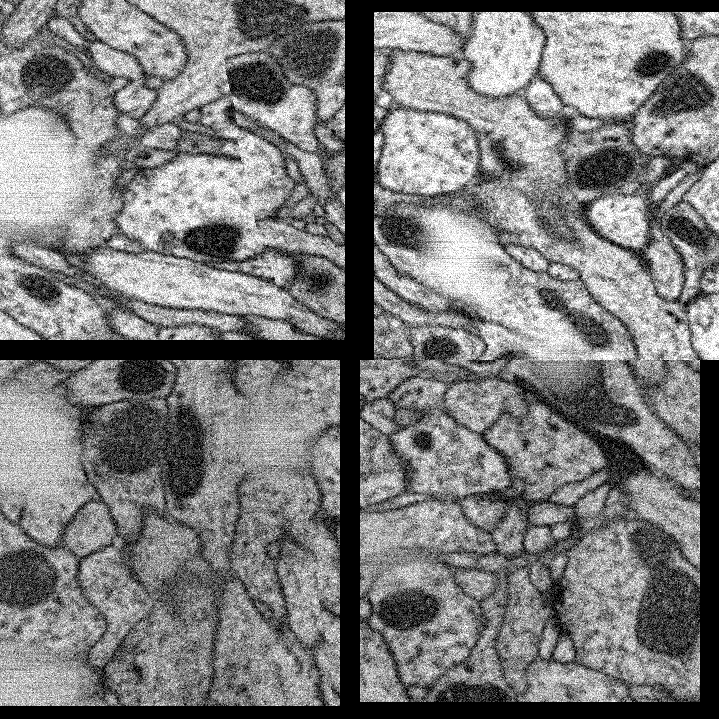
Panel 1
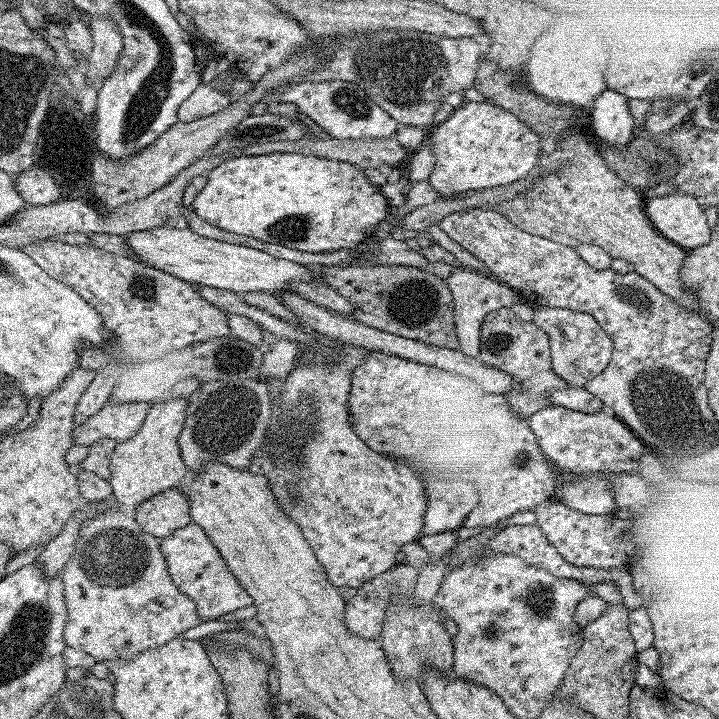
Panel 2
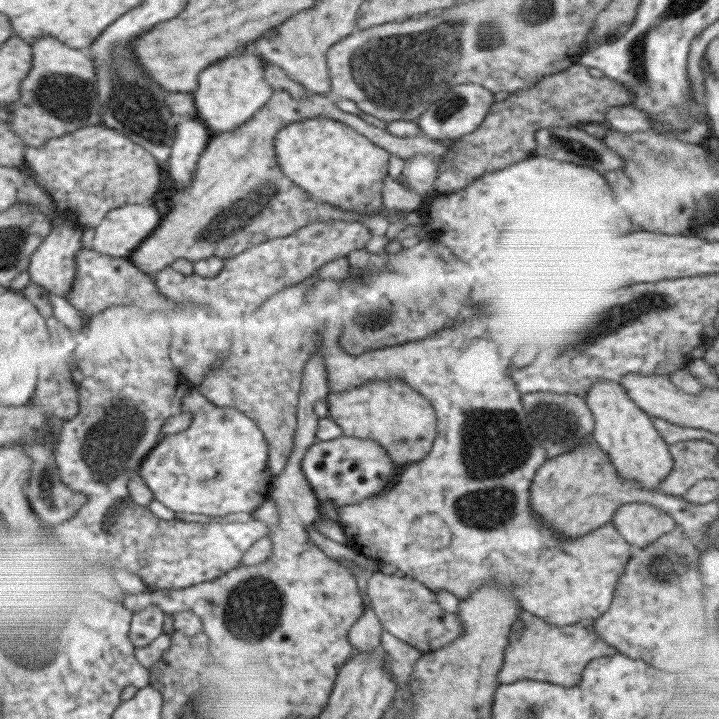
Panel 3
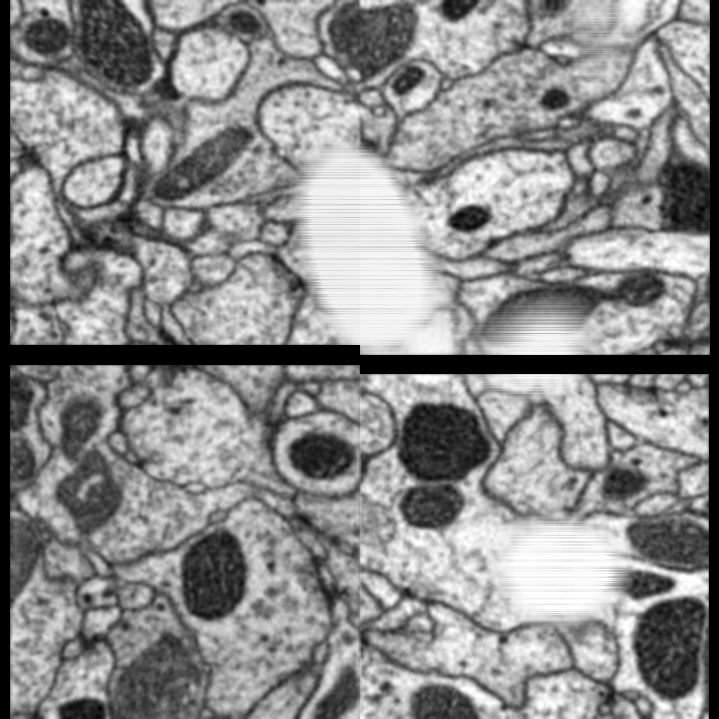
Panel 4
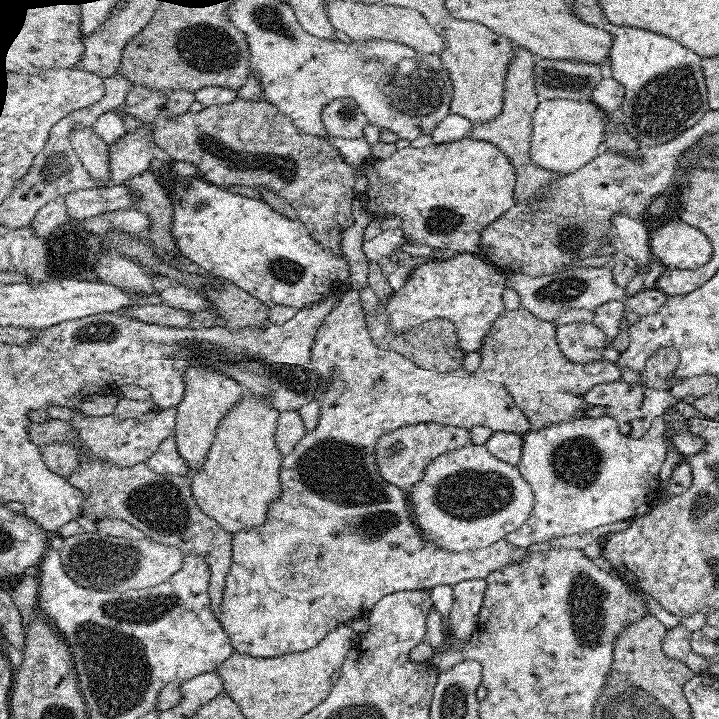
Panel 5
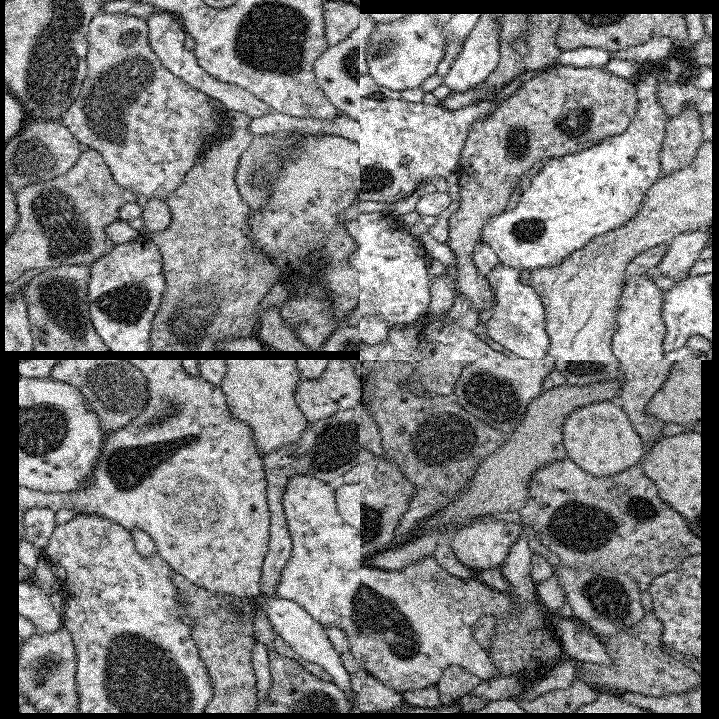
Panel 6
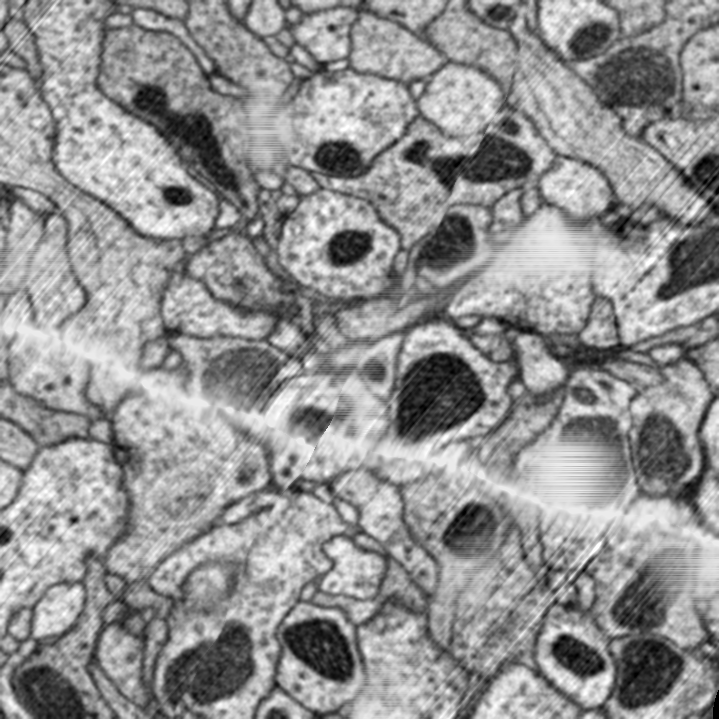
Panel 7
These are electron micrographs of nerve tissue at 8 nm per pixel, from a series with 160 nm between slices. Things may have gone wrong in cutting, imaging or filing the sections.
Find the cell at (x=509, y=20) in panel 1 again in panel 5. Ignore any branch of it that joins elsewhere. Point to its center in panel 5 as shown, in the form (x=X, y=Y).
(x=565, y=135)

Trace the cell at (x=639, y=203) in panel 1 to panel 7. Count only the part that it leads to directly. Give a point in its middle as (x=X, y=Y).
(x=580, y=190)

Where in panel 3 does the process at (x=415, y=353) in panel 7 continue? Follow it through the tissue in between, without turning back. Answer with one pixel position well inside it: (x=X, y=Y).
(x=220, y=465)

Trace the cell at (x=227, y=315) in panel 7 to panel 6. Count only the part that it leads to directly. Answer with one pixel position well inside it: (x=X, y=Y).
(x=518, y=326)

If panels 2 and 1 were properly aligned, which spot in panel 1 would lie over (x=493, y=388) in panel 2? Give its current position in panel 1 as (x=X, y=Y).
(x=397, y=368)

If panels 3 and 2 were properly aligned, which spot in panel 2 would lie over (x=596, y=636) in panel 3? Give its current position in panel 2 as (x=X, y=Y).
(x=191, y=629)

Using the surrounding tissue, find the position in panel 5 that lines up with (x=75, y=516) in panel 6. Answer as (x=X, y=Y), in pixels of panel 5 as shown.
(x=424, y=584)

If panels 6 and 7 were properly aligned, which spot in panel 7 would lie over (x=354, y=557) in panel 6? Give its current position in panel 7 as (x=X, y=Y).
(x=12, y=531)

